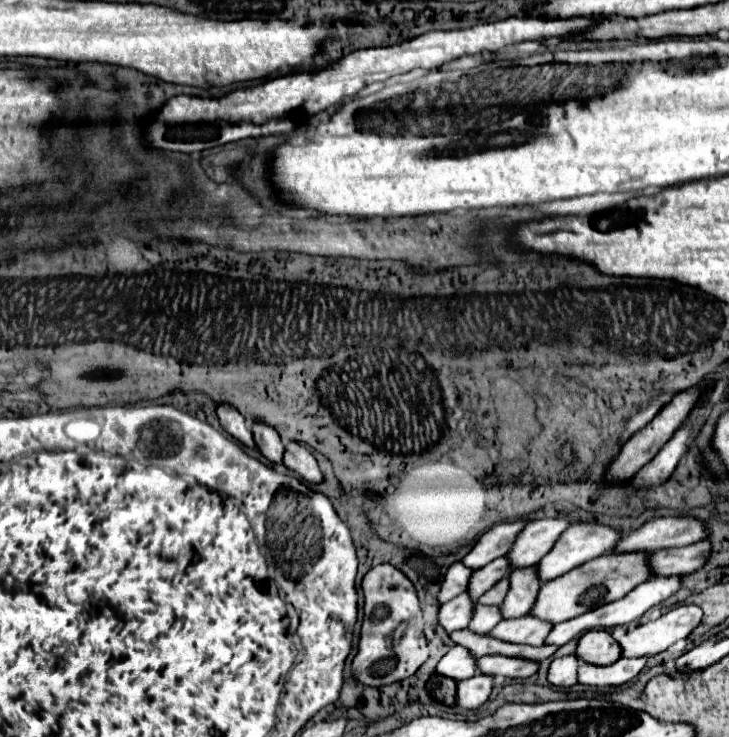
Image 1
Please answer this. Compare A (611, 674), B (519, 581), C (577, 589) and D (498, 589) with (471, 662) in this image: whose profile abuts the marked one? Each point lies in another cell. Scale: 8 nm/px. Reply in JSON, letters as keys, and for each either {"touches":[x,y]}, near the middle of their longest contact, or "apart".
{"A":"apart","B":"apart","C":"apart","D":"apart"}

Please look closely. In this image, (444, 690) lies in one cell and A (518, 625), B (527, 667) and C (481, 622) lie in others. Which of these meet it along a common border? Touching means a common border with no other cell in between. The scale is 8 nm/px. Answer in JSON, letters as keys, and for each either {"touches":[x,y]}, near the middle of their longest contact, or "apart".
{"A":"apart","B":"apart","C":"apart"}

